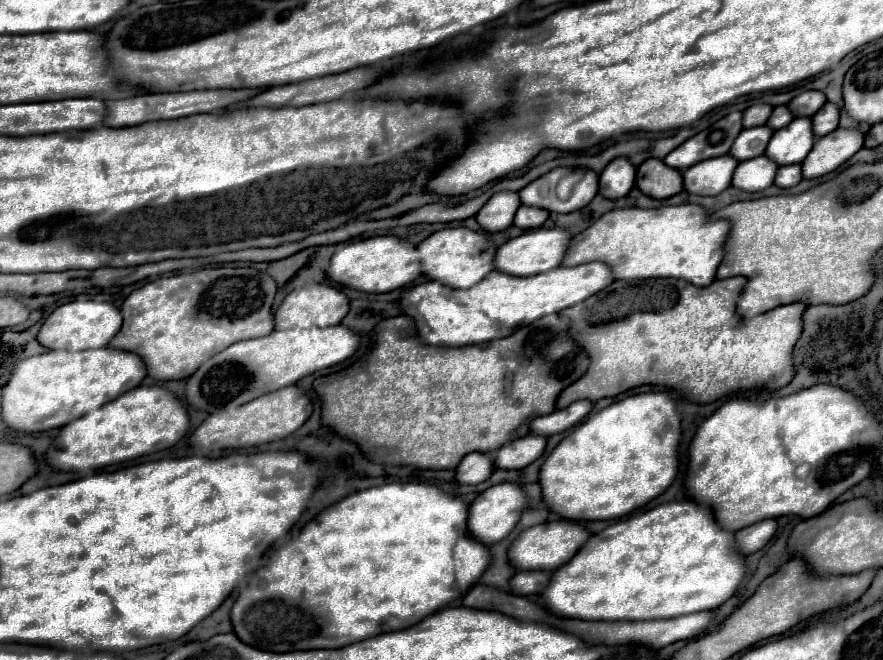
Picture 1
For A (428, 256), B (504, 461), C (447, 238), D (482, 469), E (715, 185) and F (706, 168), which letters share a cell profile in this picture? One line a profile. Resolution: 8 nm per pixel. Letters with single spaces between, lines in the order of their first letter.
A C
B
D
E F

